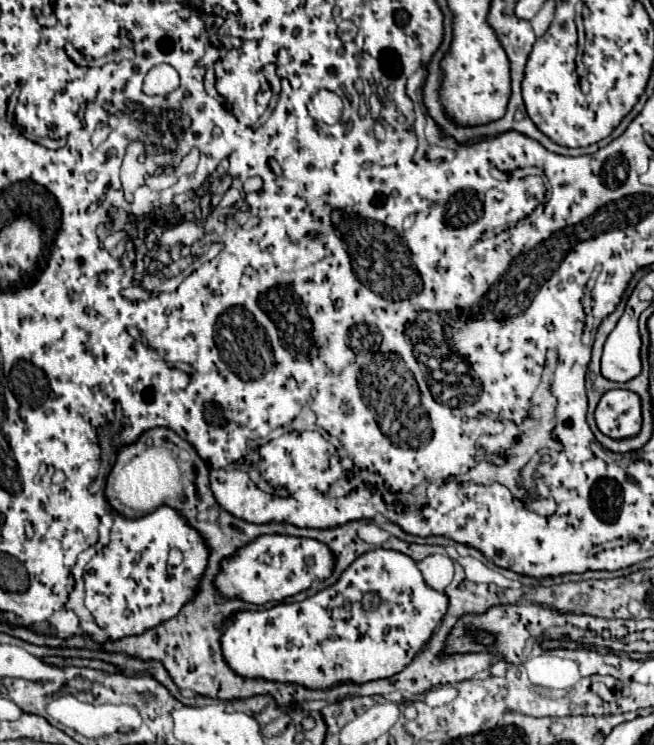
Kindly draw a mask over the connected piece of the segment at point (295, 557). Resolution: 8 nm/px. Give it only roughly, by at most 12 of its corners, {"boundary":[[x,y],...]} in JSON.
{"boundary":[[262,535],[222,561],[222,599],[282,601],[334,571],[326,543]]}

